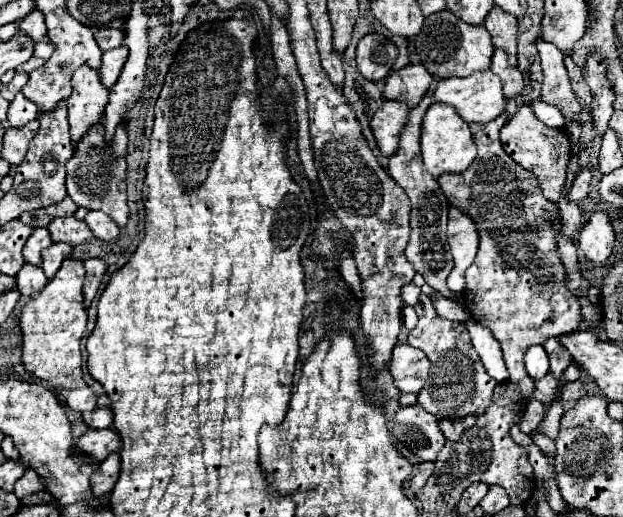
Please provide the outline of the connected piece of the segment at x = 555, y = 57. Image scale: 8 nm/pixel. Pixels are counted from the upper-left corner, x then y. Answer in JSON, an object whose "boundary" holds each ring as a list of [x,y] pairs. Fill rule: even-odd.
{"boundary":[[[536,36],[534,44],[538,48],[542,70],[544,70],[544,84],[542,84],[540,100],[556,106],[566,120],[578,120],[580,102],[576,100],[570,88],[570,78],[562,64],[564,54],[556,46],[550,46],[550,42],[542,42],[542,36]]]}

